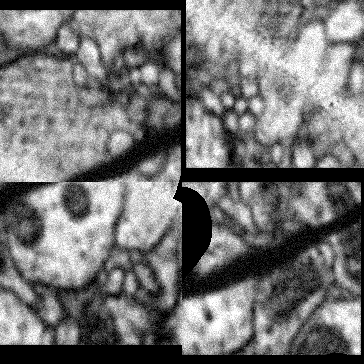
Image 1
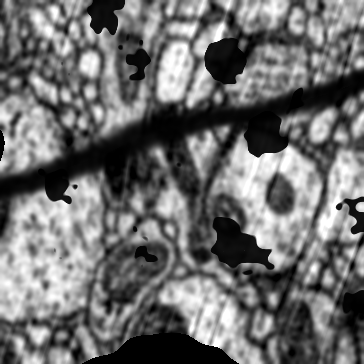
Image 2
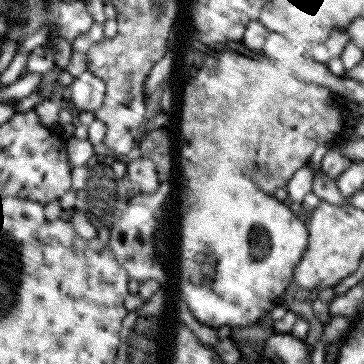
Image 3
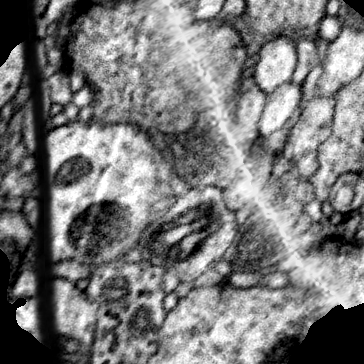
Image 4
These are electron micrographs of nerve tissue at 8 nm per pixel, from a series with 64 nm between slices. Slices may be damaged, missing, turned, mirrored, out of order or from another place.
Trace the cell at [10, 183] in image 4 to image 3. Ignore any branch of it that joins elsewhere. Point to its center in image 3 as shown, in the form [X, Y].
[322, 310]

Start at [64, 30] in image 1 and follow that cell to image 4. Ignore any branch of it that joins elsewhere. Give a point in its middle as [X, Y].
[235, 3]

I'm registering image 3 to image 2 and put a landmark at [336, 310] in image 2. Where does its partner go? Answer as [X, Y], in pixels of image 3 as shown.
[315, 355]

